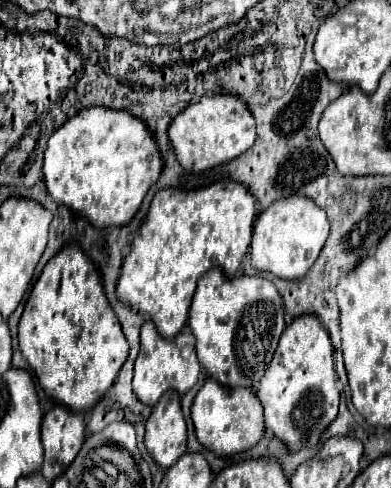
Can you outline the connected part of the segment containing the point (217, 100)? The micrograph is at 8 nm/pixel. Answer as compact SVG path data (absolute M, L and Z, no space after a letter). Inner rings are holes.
M203 95L197 103L191 103L189 107L185 107L171 121L169 139L171 139L171 145L175 149L175 155L177 155L179 163L185 169L205 171L205 169L213 169L217 165L229 163L231 159L239 157L241 153L245 153L255 143L255 119L253 119L247 103L241 101L239 97L233 97L233 95Z

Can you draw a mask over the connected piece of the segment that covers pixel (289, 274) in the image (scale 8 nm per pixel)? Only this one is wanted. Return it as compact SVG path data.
M287 197L271 203L259 213L251 241L251 263L259 271L273 273L281 279L299 279L319 257L329 237L327 213L309 197Z

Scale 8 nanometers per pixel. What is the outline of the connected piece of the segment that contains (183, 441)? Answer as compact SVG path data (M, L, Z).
M165 393L159 399L159 403L153 407L151 417L147 419L147 425L145 425L145 447L161 469L169 469L187 451L187 427L181 411L179 393Z

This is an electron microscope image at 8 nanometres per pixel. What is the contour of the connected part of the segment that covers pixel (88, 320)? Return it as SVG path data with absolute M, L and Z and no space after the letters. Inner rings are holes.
M69 241L49 259L19 321L19 345L43 391L71 411L89 411L113 385L129 345L85 251Z

